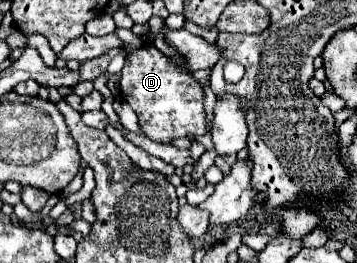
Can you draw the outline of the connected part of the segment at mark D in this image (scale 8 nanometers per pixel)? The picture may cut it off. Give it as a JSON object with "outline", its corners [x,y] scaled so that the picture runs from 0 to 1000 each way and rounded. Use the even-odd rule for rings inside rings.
{"outline":[[[423,160],[350,213],[333,342],[345,380],[384,433],[406,517],[434,540],[479,548],[490,525],[507,517],[557,525],[585,494],[580,426],[569,411],[569,319],[541,297],[541,281],[518,251],[518,228],[513,251],[490,251],[485,228],[451,205]]]}

